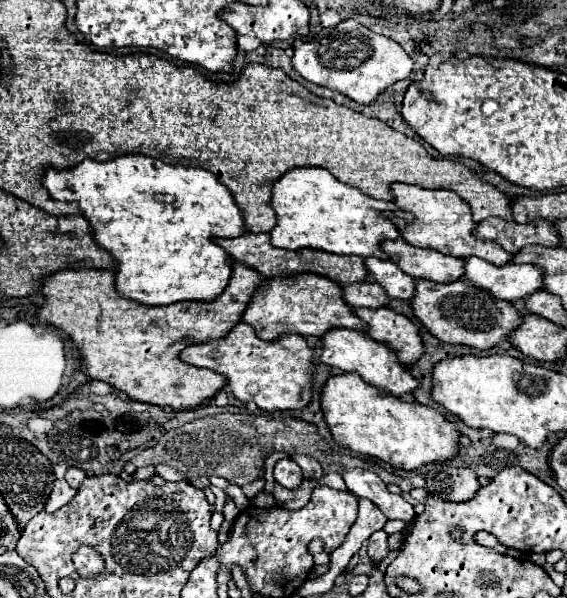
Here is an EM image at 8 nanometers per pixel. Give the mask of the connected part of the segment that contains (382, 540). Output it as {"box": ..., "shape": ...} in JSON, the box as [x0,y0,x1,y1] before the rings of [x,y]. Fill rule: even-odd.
{"box":[368,530,390,564],"shape":[[[384,530],[374,532],[374,534],[368,538],[368,556],[370,556],[370,560],[376,562],[376,564],[380,564],[388,554],[390,554],[388,534],[386,534]]]}

